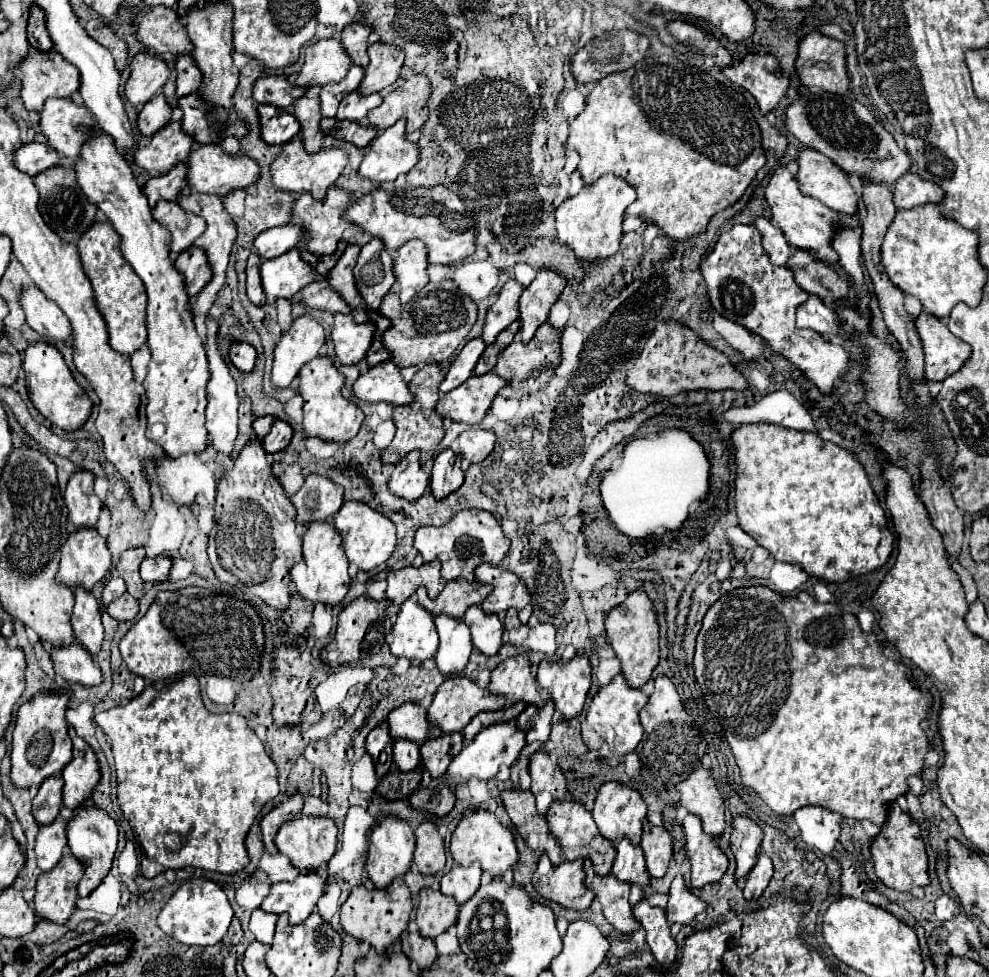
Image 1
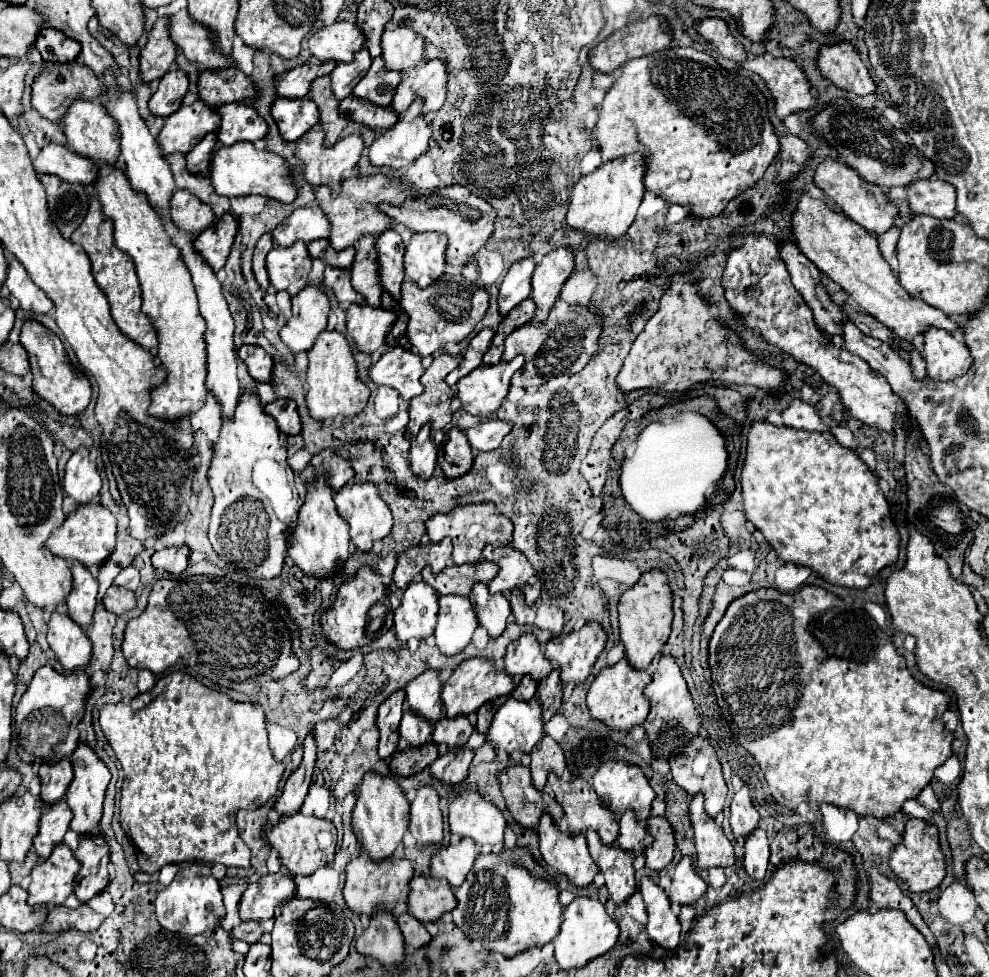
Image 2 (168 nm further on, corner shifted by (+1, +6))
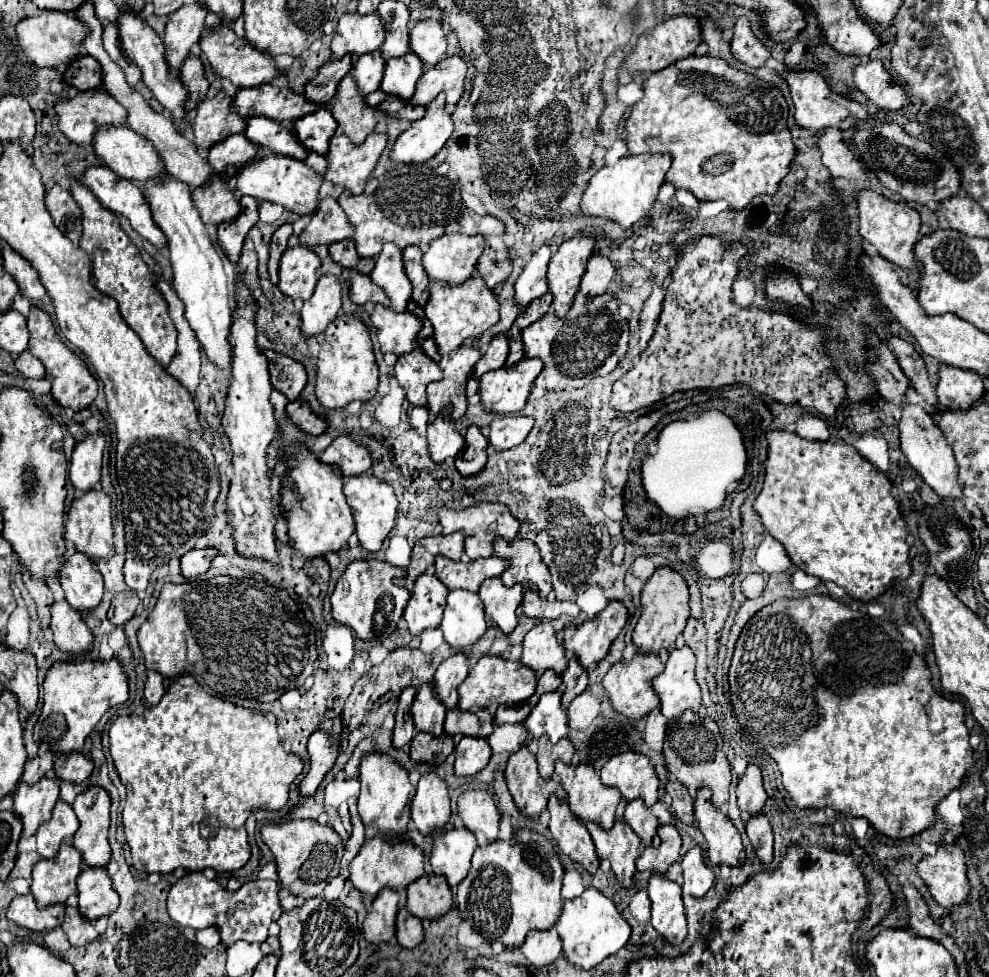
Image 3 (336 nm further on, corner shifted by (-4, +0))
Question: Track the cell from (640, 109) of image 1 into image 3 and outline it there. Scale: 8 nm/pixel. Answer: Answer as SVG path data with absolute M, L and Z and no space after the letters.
M690 56L690 58L682 58L678 62L674 62L672 66L660 70L660 72L652 72L646 76L646 80L642 82L642 92L644 98L640 102L636 102L624 122L624 134L626 134L626 146L628 146L628 156L638 156L638 154L670 154L672 156L672 166L666 174L666 184L672 184L674 188L684 188L688 192L692 192L698 200L726 200L730 204L732 210L742 210L754 196L758 194L774 194L778 190L778 182L788 174L788 166L790 160L796 152L790 132L788 132L788 124L786 124L786 116L788 116L788 104L782 96L782 92L772 86L766 80L760 80L752 74L740 72L736 68L730 68L722 58L710 58L710 56Z

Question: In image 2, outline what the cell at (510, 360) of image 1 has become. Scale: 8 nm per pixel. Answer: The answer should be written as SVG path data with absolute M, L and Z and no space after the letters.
M561 298L557 300L555 308L551 310L549 318L545 322L529 322L511 332L505 340L505 352L503 360L513 360L517 354L525 356L525 368L513 376L513 386L541 386L555 374L561 374L563 370L567 374L575 374L581 368L573 368L573 364L583 354L583 368L589 364L589 360L599 352L599 336L603 332L603 316L599 312L591 312L589 308L581 304L567 304Z

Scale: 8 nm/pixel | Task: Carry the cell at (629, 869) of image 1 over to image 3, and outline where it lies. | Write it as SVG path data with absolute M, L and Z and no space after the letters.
M632 800L626 806L624 812L624 822L636 832L636 836L642 840L642 846L658 846L658 820L652 816L650 808L644 806L642 800Z

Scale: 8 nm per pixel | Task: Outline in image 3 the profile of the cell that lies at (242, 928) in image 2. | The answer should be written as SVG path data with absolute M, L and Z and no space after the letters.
M272 930L272 932L270 932L270 936L266 938L266 942L262 942L262 944L260 944L260 948L262 948L262 952L264 952L264 954L278 954L278 948L280 948L278 932L276 932L276 930Z

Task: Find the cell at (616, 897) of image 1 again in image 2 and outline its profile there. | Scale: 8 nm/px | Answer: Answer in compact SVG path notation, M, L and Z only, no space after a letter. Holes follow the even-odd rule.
M587 830L585 836L587 836L591 858L595 860L599 870L605 874L605 884L609 888L611 898L617 904L627 900L637 890L633 852L619 848L617 842L609 844L609 846L603 844L601 838L597 836L597 832L593 832L593 830ZM613 846L617 846L617 848L613 848Z

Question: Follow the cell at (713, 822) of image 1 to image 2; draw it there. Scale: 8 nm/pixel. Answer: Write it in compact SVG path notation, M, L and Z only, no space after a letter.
M693 736L689 740L689 744L685 744L681 748L679 754L673 754L669 756L669 766L671 766L671 776L673 780L685 788L691 796L695 796L697 792L705 794L705 810L709 812L709 816L717 816L717 812L723 810L725 806L725 796L727 796L727 784L723 780L723 770L721 770L721 764L719 764L719 758L717 758L717 752L711 744L709 738L703 738L703 736Z

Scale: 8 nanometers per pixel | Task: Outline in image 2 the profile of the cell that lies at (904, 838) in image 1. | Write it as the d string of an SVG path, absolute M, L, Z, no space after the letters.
M911 818L907 822L903 842L897 844L893 850L889 866L909 886L911 892L931 892L933 888L939 888L939 884L945 878L945 854L939 844L937 826L919 818Z

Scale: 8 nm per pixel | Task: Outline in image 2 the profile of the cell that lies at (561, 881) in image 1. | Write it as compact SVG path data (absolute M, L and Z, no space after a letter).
M547 812L539 820L539 844L543 860L563 872L575 886L589 886L599 872L589 856L585 836L563 832Z

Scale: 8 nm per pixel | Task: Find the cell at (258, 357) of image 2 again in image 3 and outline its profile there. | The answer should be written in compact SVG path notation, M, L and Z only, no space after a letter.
M262 350L268 358L268 370L272 378L272 386L282 392L288 400L296 400L306 386L306 370L300 362L294 362L288 356L276 354L272 350Z

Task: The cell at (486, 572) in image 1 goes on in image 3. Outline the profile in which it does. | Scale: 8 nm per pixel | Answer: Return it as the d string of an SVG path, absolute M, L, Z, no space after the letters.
M496 538L494 554L510 560L510 566L500 576L504 586L510 588L514 584L536 584L540 598L546 598L552 592L550 572L540 560L538 548L530 540L516 538L512 542L506 542L504 538Z

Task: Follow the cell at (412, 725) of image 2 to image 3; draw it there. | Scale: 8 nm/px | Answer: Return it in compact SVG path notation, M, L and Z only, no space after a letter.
M426 684L418 690L410 712L412 712L412 720L414 720L414 726L418 732L426 732L426 734L444 732L442 724L444 724L446 708L436 700L430 684Z

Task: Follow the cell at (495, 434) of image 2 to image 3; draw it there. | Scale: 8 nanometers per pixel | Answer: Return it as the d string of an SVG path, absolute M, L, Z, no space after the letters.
M500 416L490 424L488 442L496 450L508 450L518 446L532 430L534 418L524 416Z

